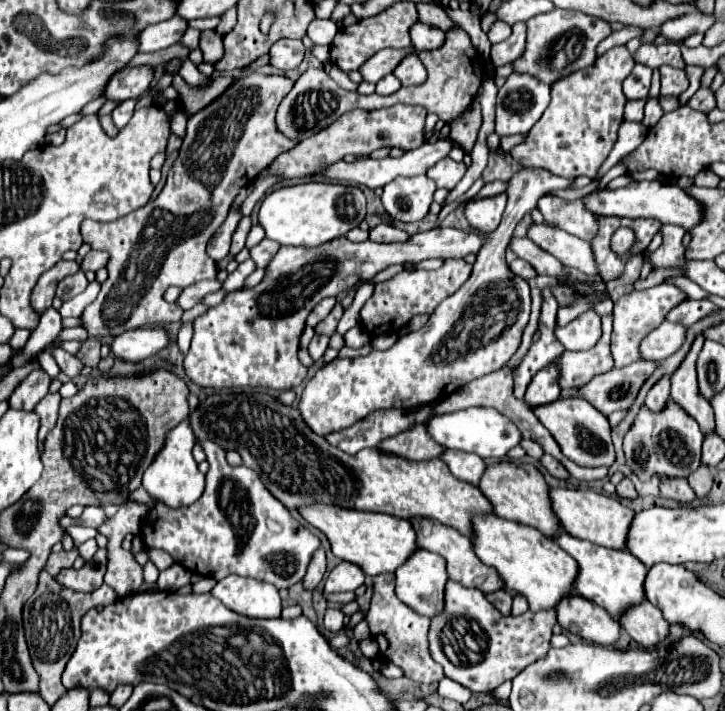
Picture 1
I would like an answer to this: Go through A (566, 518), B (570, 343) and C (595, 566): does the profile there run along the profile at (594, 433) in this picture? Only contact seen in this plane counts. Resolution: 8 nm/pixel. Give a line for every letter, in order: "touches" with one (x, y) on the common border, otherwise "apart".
A: apart
B: apart
C: apart

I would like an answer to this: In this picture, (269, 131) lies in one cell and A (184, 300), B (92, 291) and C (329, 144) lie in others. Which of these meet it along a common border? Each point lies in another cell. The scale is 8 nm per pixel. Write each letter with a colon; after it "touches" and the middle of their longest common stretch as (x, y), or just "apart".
A: touches (199, 281)
B: touches (92, 301)
C: touches (279, 154)

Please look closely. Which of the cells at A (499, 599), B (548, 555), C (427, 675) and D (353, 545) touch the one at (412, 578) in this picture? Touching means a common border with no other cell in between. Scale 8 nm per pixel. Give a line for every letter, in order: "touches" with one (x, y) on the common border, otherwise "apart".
A: apart
B: apart
C: touches (405, 603)
D: touches (405, 560)

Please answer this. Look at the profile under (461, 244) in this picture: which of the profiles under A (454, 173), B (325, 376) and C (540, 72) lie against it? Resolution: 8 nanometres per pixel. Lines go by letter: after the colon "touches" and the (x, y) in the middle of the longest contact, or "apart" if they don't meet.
A: apart
B: touches (481, 244)
C: apart

